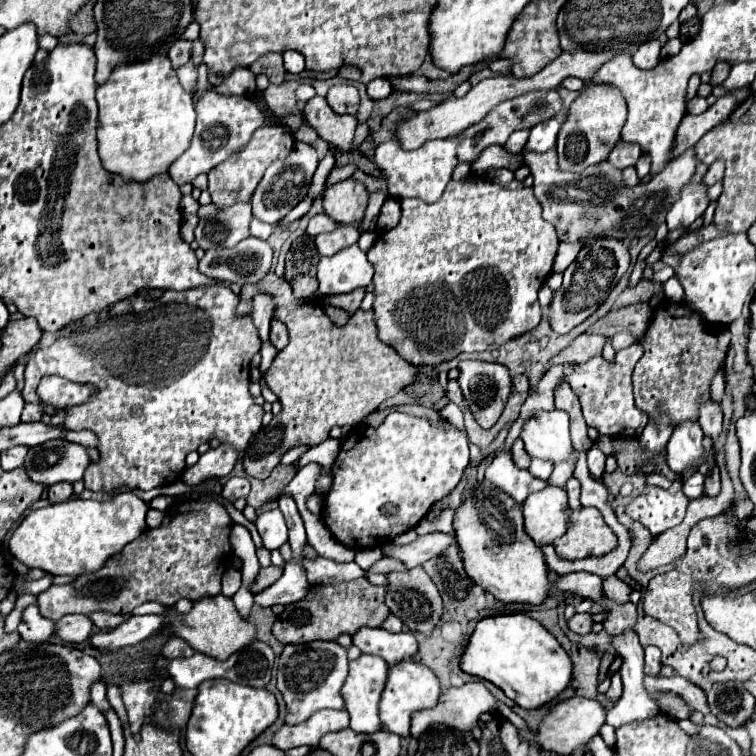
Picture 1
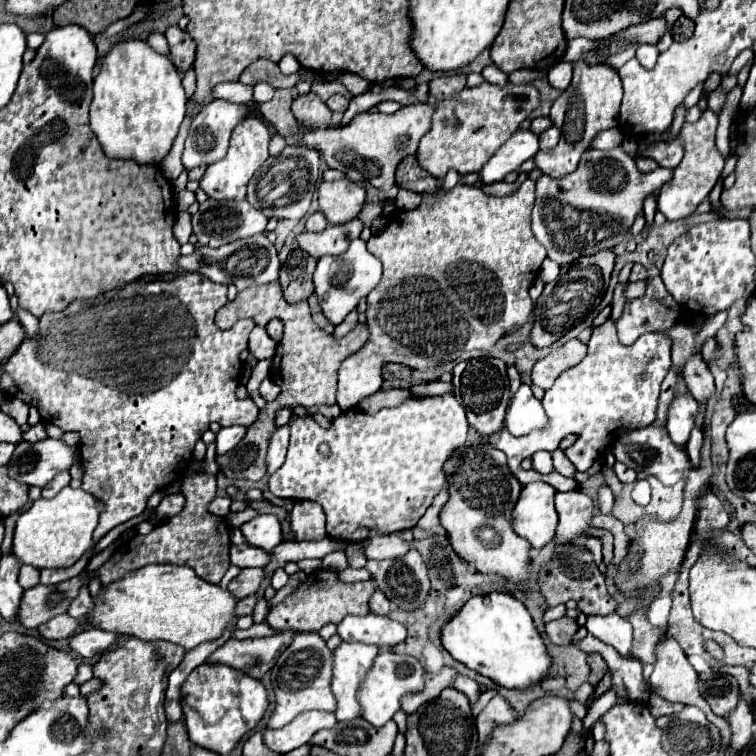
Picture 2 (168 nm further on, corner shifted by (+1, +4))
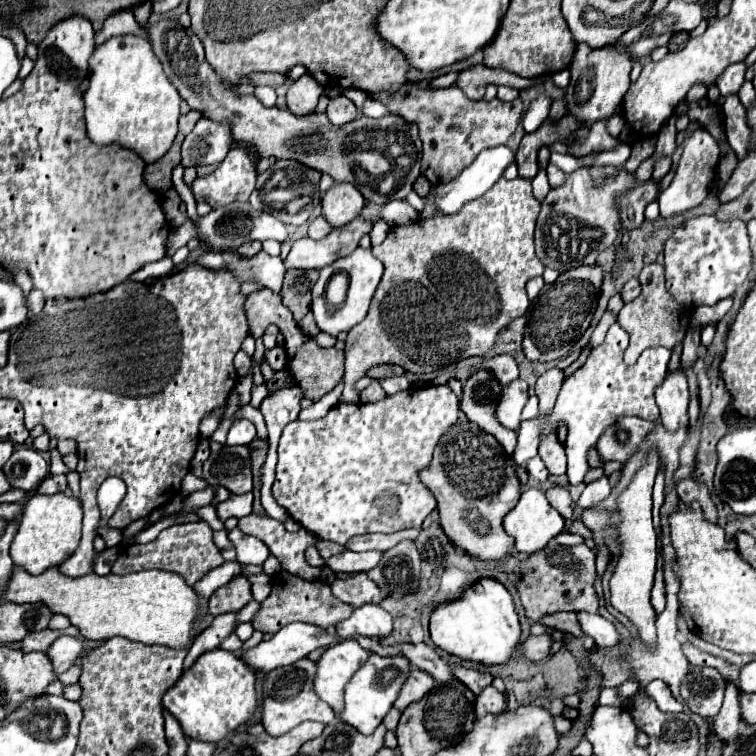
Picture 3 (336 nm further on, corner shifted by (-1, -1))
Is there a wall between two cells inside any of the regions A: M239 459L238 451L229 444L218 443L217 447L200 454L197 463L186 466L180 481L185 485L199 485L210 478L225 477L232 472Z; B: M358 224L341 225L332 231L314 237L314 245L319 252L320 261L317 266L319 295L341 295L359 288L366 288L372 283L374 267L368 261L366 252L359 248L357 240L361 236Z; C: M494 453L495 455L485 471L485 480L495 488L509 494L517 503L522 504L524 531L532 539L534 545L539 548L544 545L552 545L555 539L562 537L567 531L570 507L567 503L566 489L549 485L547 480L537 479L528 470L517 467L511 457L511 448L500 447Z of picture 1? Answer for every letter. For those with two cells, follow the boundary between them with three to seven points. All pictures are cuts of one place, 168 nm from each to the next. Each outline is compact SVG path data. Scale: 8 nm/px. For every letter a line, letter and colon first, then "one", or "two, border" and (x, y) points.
A: one
B: two, border (355, 244), (345, 246), (330, 256), (320, 256)
C: two, border (547, 484), (533, 491), (521, 503)

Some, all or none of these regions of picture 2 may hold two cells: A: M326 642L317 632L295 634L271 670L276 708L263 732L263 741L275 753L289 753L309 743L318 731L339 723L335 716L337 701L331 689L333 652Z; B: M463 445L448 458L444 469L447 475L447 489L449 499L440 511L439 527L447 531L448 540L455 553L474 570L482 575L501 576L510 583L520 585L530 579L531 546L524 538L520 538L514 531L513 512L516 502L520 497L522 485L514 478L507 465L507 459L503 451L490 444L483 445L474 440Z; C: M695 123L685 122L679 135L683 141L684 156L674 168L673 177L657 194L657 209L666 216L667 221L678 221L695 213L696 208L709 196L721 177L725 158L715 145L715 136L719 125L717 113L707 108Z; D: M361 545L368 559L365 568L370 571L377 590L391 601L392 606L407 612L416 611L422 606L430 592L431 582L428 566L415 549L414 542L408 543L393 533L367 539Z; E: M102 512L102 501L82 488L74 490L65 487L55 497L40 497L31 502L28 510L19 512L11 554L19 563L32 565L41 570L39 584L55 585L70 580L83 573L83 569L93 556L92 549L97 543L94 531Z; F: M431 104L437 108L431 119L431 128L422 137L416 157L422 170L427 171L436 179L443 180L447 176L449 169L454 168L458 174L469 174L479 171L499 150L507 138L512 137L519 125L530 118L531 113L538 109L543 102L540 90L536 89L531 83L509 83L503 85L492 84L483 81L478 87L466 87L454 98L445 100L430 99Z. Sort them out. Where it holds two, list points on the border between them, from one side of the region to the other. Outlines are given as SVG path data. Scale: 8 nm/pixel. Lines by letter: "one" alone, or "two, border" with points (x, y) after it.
A: two, border (334, 712), (310, 709), (298, 714), (280, 728), (267, 728)
B: one
C: one
D: two, border (414, 548), (411, 548), (402, 556), (368, 560)
E: two, border (91, 550), (88, 550), (74, 564), (68, 567), (44, 567), (40, 569)
F: one

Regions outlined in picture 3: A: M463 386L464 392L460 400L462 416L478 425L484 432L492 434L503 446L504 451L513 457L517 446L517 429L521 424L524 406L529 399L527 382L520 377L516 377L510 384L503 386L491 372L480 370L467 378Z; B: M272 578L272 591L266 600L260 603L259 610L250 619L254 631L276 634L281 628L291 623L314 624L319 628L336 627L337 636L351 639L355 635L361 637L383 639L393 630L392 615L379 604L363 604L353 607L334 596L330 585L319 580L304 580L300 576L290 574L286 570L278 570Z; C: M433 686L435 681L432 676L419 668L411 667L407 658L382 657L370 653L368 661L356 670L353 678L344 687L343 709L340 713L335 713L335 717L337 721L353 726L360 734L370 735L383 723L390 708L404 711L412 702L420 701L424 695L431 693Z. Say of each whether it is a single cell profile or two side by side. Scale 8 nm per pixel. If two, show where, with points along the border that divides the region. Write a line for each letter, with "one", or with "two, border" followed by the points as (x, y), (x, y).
A: two, border (503, 386), (499, 392), (494, 414), (502, 425), (516, 431)
B: two, border (354, 607), (347, 617), (334, 624)
C: two, border (411, 667), (406, 680), (401, 685), (393, 701), (394, 706)

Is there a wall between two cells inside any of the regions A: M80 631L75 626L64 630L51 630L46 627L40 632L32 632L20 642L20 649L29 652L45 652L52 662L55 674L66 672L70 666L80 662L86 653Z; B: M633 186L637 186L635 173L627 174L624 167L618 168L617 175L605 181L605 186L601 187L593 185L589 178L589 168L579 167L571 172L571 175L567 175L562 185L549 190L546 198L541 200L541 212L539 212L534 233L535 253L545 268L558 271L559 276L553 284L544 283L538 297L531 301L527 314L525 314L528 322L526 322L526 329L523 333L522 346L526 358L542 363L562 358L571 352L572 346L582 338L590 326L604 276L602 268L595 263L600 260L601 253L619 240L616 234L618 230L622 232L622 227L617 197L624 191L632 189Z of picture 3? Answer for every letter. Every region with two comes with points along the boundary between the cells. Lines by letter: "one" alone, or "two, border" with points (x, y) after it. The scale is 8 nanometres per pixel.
A: two, border (79, 637), (63, 635), (57, 638), (45, 652)
B: two, border (594, 265), (579, 265), (559, 273)

